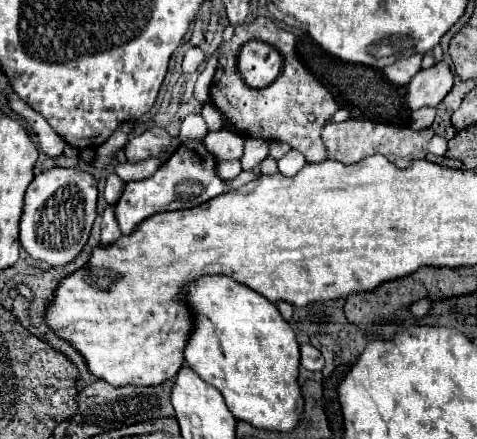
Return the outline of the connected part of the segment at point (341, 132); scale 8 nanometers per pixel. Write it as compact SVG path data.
M348 120L340 124L330 122L322 128L322 142L326 146L328 160L338 160L342 164L354 164L366 156L382 154L388 160L392 160L398 168L406 168L410 166L412 160L424 158L428 154L428 142L432 136L434 136L432 128L410 130L406 126L390 126L390 124L378 124L368 120Z

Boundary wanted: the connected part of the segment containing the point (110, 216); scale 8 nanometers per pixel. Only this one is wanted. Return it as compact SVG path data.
M106 206L102 216L102 244L112 244L122 236L120 226L114 216L114 206Z

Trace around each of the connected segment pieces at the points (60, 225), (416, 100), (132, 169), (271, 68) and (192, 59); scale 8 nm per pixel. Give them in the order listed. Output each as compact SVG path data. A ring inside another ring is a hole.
M52 168L40 172L24 196L24 214L20 220L20 244L40 262L64 266L84 248L92 222L96 218L96 178L80 168Z
M436 62L428 70L420 70L408 84L408 108L418 110L422 106L438 106L452 90L454 76L446 62Z
M162 156L160 158L148 158L148 160L142 160L142 162L124 162L124 164L118 164L116 166L116 174L124 182L144 180L144 178L152 176L162 166L162 162L164 162Z
M248 42L238 54L238 72L250 88L262 88L276 80L282 68L282 58L276 48L266 42Z
M190 48L186 54L184 54L184 62L182 62L182 70L186 74L192 74L198 70L198 66L206 60L204 52L200 48Z

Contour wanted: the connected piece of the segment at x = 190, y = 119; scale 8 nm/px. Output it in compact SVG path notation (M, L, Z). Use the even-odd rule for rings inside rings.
M192 112L192 114L188 114L184 118L182 128L180 128L180 140L182 142L186 142L186 140L202 140L206 134L208 134L208 126L206 126L200 112Z

